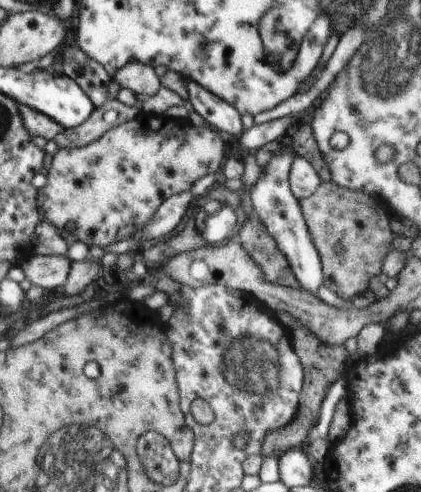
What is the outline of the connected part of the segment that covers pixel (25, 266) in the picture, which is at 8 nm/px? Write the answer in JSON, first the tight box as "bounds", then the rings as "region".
{"bounds":[18,254,71,290],"region":[[[32,254],[18,266],[20,266],[32,286],[38,286],[43,290],[56,289],[56,287],[64,285],[70,264],[71,260],[68,256]]]}

